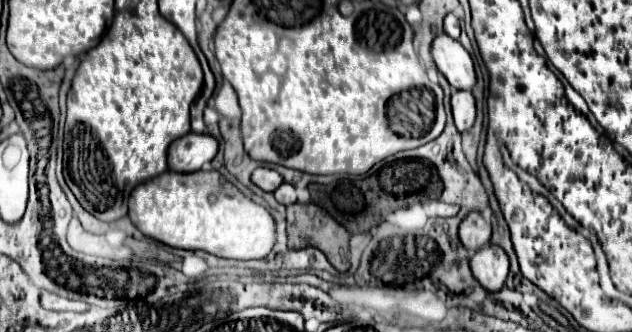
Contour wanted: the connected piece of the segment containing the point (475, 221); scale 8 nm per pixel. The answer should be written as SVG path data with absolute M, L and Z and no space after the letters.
M470 211L466 219L460 223L460 241L470 253L484 247L490 241L490 235L492 235L492 227L480 215L480 211Z

